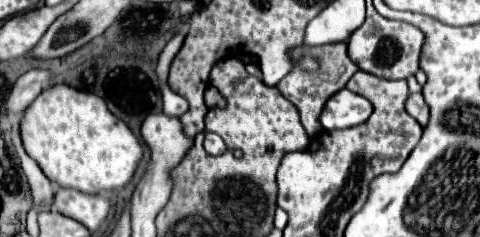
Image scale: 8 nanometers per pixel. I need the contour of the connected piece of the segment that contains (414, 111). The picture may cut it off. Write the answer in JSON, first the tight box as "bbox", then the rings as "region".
{"bbox":[405,92,429,126],"region":[[[421,92],[409,94],[409,98],[407,98],[407,102],[405,102],[405,110],[407,110],[421,126],[427,126],[427,120],[429,120],[429,108],[427,108],[427,104],[425,104]]]}

